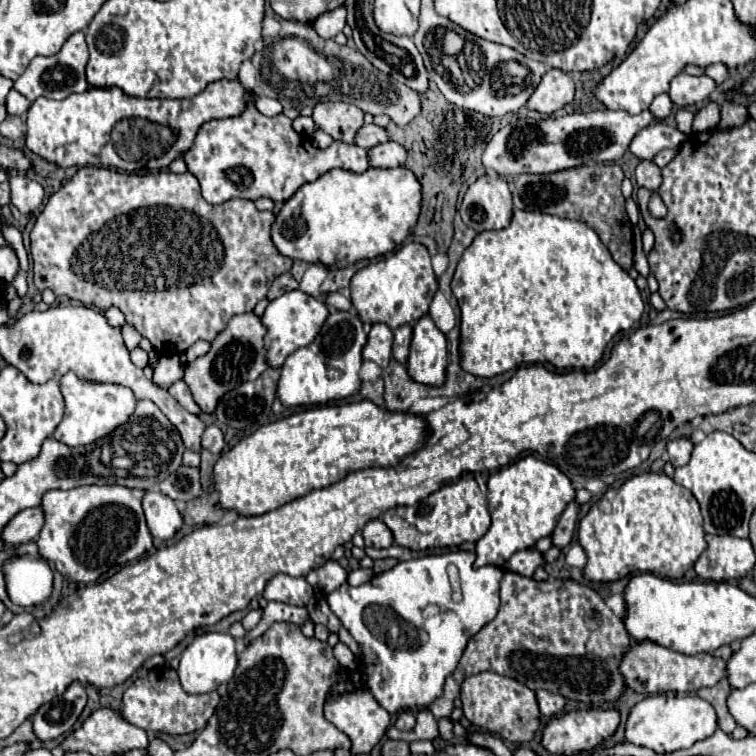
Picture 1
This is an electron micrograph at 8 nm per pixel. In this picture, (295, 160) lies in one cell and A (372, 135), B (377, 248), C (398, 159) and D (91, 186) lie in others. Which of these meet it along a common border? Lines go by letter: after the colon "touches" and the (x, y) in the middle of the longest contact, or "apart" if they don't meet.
A: touches (360, 146)
B: touches (321, 176)
C: touches (367, 158)
D: touches (212, 202)

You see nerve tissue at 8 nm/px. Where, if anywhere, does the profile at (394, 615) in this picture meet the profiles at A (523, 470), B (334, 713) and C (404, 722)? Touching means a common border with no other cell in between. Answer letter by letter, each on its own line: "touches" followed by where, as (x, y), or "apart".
A: touches (484, 565)
B: touches (377, 700)
C: touches (406, 709)

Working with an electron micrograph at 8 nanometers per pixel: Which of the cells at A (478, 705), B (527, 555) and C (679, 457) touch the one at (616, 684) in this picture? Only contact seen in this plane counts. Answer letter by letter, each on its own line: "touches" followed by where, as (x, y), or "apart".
A: touches (497, 674)
B: touches (519, 573)
C: apart

